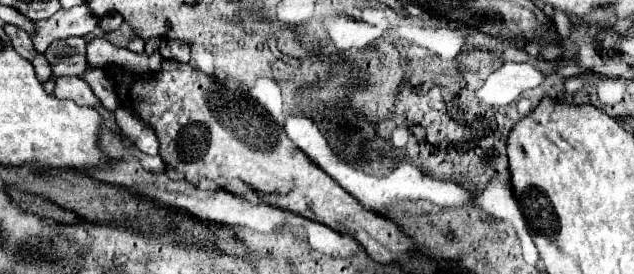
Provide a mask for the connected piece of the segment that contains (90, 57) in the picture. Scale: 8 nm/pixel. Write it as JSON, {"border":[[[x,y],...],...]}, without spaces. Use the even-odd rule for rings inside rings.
{"border":[[[105,37],[93,39],[87,47],[87,63],[91,67],[103,67],[105,63],[115,63],[115,65],[125,67],[127,57],[129,57],[127,49],[119,49],[115,45],[111,45]]]}

